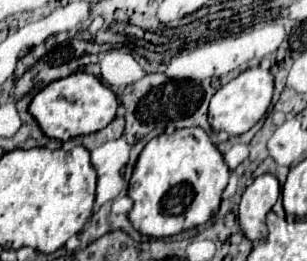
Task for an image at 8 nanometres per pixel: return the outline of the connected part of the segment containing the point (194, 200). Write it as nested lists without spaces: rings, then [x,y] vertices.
[[[192,127],[192,129],[178,129],[172,135],[166,135],[166,133],[158,135],[146,143],[146,147],[142,149],[134,165],[130,185],[128,185],[128,197],[134,201],[134,205],[132,205],[132,211],[128,213],[128,219],[134,225],[134,229],[158,239],[172,237],[184,229],[204,225],[220,207],[222,193],[228,185],[228,175],[230,175],[230,169],[226,167],[222,153],[210,141],[204,129]]]

